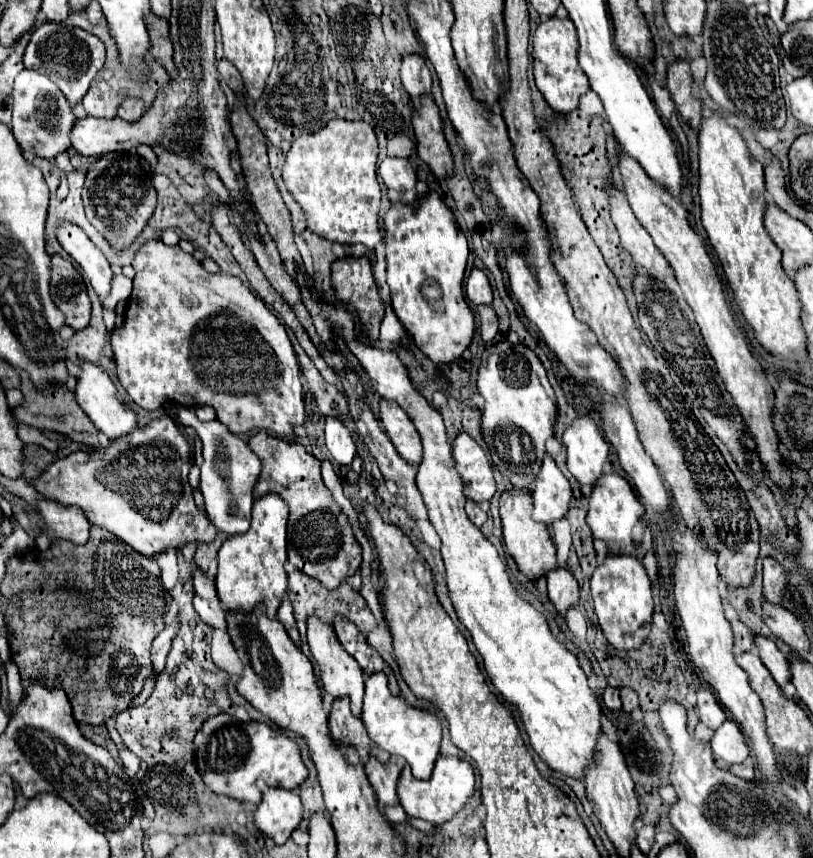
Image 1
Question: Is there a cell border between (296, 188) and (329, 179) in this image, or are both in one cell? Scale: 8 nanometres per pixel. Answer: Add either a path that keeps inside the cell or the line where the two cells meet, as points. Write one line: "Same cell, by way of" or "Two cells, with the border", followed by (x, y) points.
Same cell, by way of (314, 184)

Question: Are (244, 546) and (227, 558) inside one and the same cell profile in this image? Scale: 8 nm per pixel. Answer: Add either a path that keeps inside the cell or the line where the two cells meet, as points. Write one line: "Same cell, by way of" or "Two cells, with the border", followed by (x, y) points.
Same cell, by way of (226, 556)

